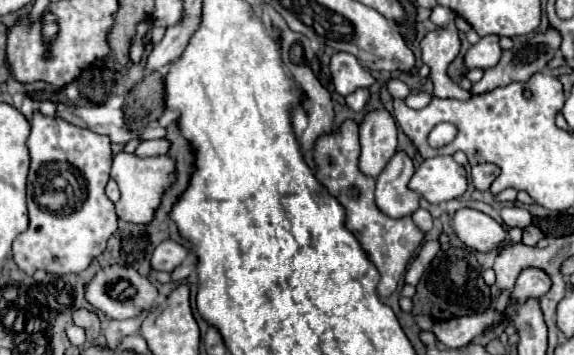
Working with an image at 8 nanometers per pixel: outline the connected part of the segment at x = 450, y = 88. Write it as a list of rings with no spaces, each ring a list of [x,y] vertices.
[[[449,25],[445,29],[435,29],[421,39],[421,61],[431,69],[429,79],[434,87],[435,97],[469,99],[470,91],[453,83],[447,75],[447,65],[457,57],[461,41],[457,37],[457,27]]]

